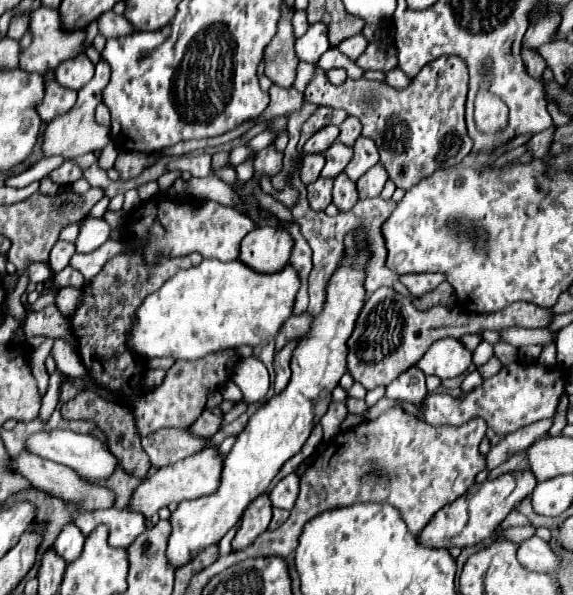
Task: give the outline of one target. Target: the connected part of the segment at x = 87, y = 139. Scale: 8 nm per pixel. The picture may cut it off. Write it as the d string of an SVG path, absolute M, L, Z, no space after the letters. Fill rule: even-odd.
M101 60L95 66L93 80L85 88L79 90L77 104L67 114L63 114L47 124L47 128L43 132L43 146L41 146L43 158L63 156L65 160L75 160L81 154L103 150L109 144L109 128L95 122L95 106L101 102L101 88L105 88L107 82L109 82L109 66Z

